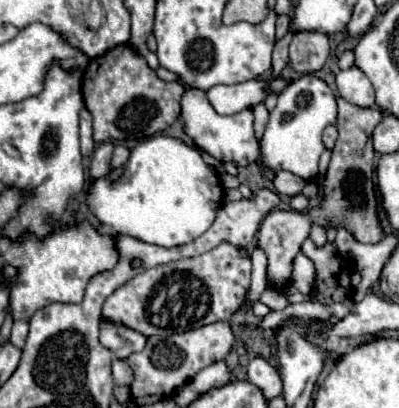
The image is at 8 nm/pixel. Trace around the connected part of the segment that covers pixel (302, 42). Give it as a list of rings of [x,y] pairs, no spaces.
[[[295,32],[289,46],[291,66],[299,74],[311,74],[311,70],[321,70],[329,56],[329,38],[321,32]]]

